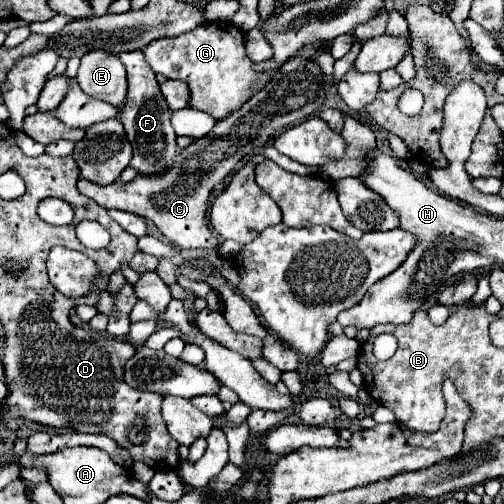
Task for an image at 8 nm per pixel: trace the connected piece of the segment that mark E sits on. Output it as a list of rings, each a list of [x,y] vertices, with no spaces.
[[[94,49],[80,59],[80,69],[76,75],[80,89],[100,101],[110,105],[124,105],[126,101],[126,69],[122,61],[108,51]]]

